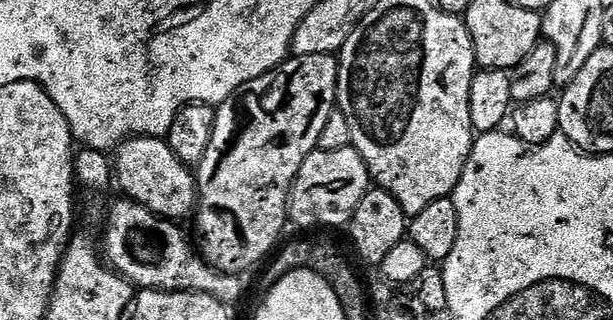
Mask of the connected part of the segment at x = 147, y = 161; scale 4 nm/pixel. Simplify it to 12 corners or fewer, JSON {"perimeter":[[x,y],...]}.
{"perimeter":[[162,137],[118,146],[124,198],[176,223],[197,209],[197,177]]}

